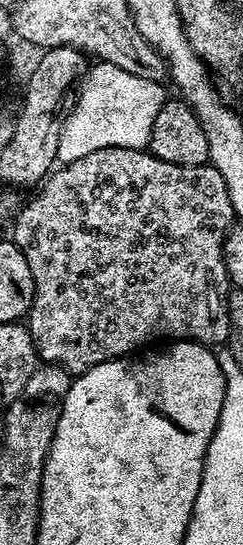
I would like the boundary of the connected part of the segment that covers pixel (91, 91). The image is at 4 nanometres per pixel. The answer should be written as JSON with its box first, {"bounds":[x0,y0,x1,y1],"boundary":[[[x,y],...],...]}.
{"bounds":[57,63,166,162],"boundary":[[[97,63],[94,66],[80,82],[77,102],[75,97],[71,108],[66,112],[57,144],[58,162],[83,159],[91,155],[91,151],[111,147],[145,149],[149,144],[155,115],[159,115],[166,103],[166,86],[162,82],[139,79],[114,65]]]}

